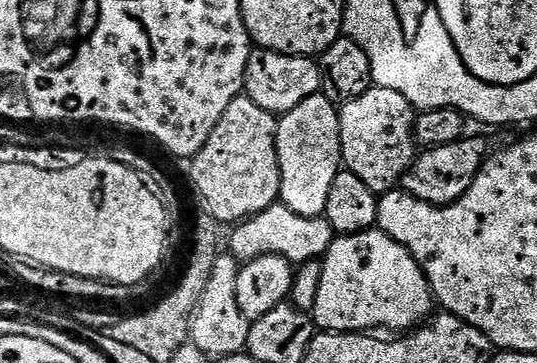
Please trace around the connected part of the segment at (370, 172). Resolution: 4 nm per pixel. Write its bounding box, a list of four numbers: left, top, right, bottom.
[338,87,417,195]

